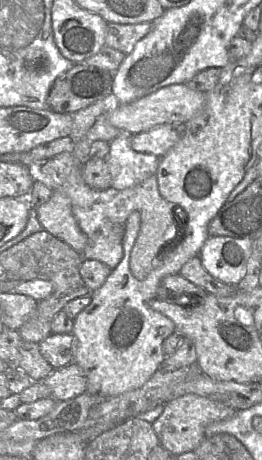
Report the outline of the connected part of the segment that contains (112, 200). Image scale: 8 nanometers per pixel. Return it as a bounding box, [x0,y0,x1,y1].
[30,151,184,279]

